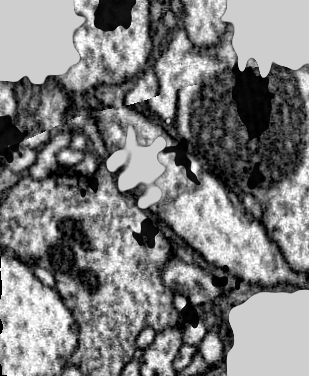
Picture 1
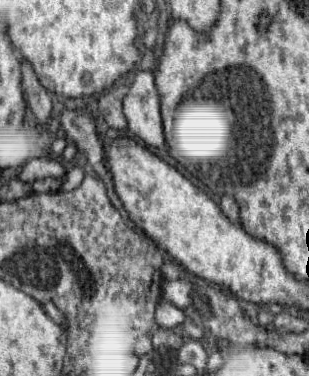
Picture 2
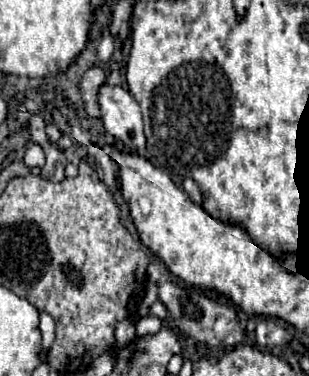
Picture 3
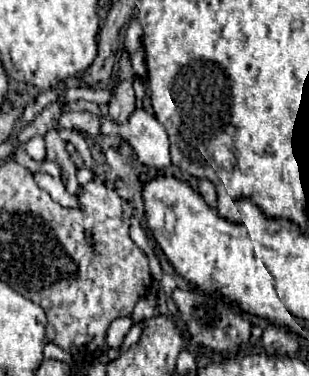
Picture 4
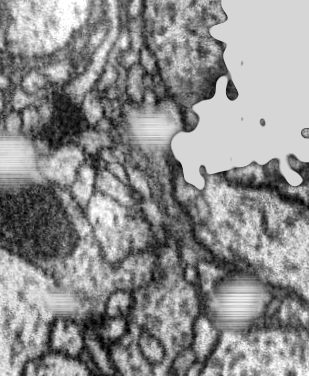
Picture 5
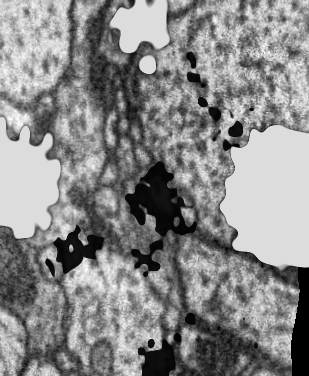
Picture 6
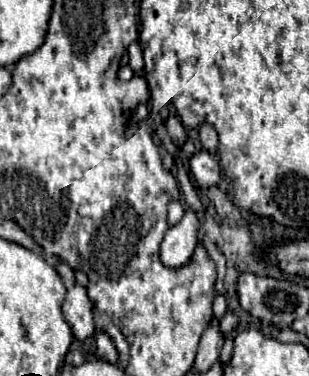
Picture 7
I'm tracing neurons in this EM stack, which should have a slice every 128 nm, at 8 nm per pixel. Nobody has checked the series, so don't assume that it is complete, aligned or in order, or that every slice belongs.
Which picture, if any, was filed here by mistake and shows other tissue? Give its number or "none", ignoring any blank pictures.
none

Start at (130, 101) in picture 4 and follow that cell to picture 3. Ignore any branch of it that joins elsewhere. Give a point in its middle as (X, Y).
(89, 83)

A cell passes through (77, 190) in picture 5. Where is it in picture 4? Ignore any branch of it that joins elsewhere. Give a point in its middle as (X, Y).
(57, 151)

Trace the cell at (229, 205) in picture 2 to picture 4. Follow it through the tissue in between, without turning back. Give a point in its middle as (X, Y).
(208, 191)

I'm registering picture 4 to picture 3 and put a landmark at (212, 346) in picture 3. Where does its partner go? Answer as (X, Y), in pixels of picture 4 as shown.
(217, 347)

